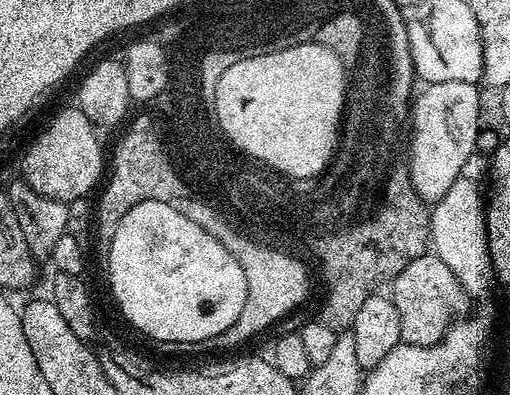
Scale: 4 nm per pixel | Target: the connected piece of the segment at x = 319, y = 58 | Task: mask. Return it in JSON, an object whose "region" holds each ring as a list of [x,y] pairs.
{"region":[[[301,47],[299,50],[282,49],[272,51],[264,55],[252,55],[248,59],[238,60],[231,65],[218,81],[216,93],[216,105],[218,109],[217,121],[223,131],[232,131],[232,139],[236,143],[244,143],[247,151],[256,151],[256,155],[264,155],[264,159],[272,159],[276,167],[284,167],[284,171],[296,171],[296,175],[317,175],[321,174],[324,166],[331,164],[334,159],[336,146],[332,144],[333,127],[336,123],[336,114],[340,108],[341,96],[341,76],[340,66],[337,66],[336,58],[329,55],[328,51],[323,51],[318,47]]]}

